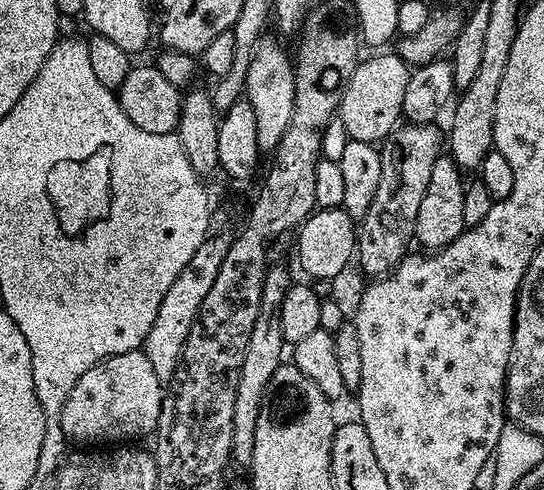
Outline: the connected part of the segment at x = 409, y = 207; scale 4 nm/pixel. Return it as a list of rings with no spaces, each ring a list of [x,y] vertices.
[[[404,122],[379,145],[382,178],[378,178],[378,190],[374,190],[374,202],[370,202],[366,218],[358,221],[356,234],[355,255],[368,278],[387,276],[404,259],[408,243],[413,243],[418,206],[422,206],[422,194],[430,186],[430,170],[442,154],[442,132],[436,127],[435,123]]]

